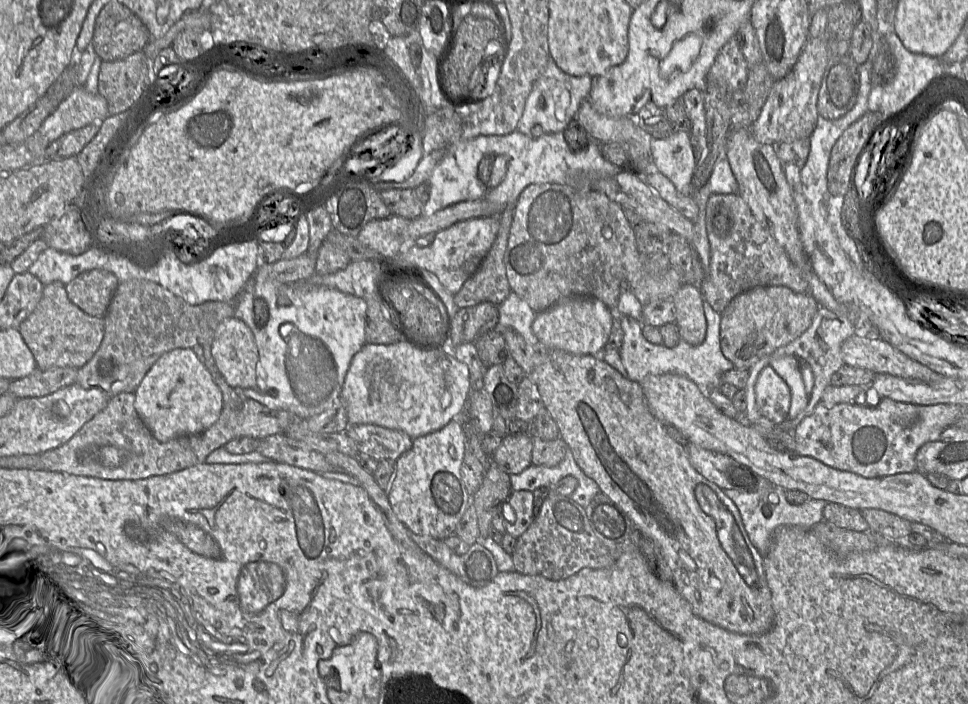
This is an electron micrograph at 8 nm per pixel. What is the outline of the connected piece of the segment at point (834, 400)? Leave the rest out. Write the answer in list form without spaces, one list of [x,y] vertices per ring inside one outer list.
[[[831,386],[823,392],[820,403],[831,408],[837,404],[857,404],[860,406],[876,406],[881,401],[880,395],[870,386]]]

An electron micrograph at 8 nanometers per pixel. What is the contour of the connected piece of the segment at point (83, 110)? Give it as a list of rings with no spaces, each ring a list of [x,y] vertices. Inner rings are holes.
[[[76,86],[44,120],[39,135],[51,144],[66,133],[99,123],[107,116],[108,103],[103,96],[90,93],[83,86]]]

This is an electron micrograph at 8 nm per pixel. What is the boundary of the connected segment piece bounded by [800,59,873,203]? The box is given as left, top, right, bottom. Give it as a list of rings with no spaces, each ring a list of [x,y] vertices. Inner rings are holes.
[[[868,59],[864,64],[859,65],[860,88],[855,106],[844,116],[836,120],[827,120],[822,116],[818,117],[817,125],[810,136],[810,152],[808,159],[805,165],[800,169],[802,190],[807,199],[811,202],[826,203],[829,197],[832,196],[830,195],[827,187],[827,170],[829,166],[831,150],[843,132],[868,111],[868,98],[872,89],[872,61],[873,60]]]

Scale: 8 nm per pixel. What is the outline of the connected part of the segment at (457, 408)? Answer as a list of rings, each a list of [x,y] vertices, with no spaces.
[[[400,341],[389,345],[365,344],[352,358],[340,399],[348,417],[348,425],[374,424],[405,432],[410,438],[438,431],[459,418],[473,390],[467,365],[459,362],[449,349],[423,350]]]

